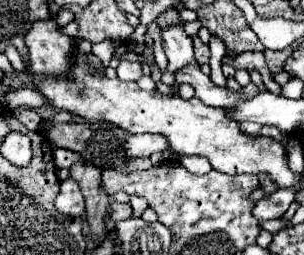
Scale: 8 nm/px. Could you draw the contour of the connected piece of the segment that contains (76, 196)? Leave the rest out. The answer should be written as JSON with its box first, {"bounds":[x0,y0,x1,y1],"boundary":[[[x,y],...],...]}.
{"bounds":[55,177,85,217],"boundary":[[[69,177],[61,183],[61,191],[55,199],[55,207],[59,207],[59,211],[63,211],[65,215],[75,215],[75,217],[85,213],[85,199],[75,179]]]}

